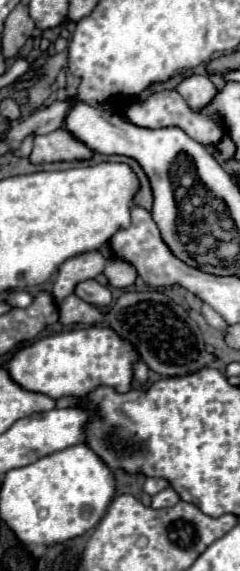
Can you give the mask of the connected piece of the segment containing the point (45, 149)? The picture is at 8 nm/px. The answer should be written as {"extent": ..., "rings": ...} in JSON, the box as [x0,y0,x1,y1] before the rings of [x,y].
{"extent":[29,127,92,164],"rings":[[[64,127],[58,131],[52,131],[50,135],[38,135],[34,137],[34,147],[29,156],[33,164],[42,163],[42,161],[74,161],[74,159],[88,159],[92,151],[74,139],[70,131]]]}

